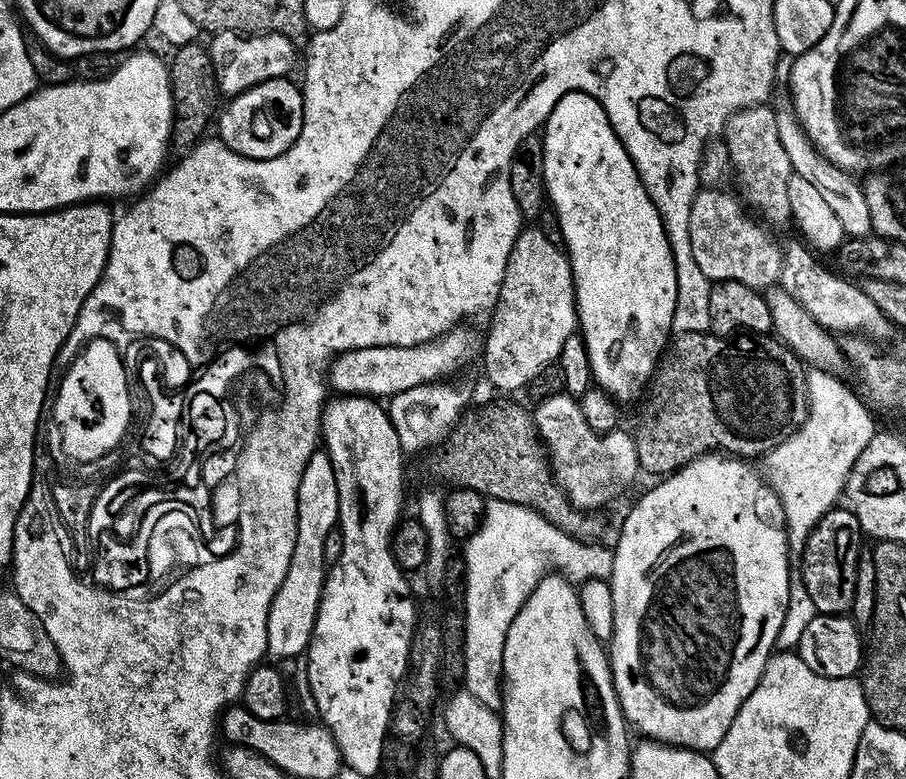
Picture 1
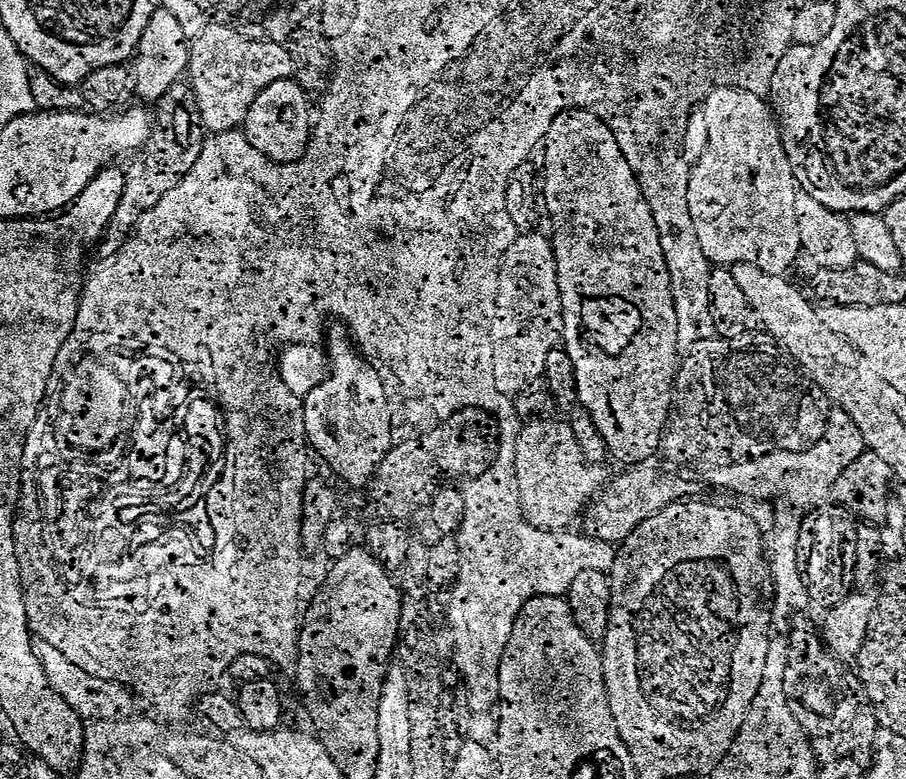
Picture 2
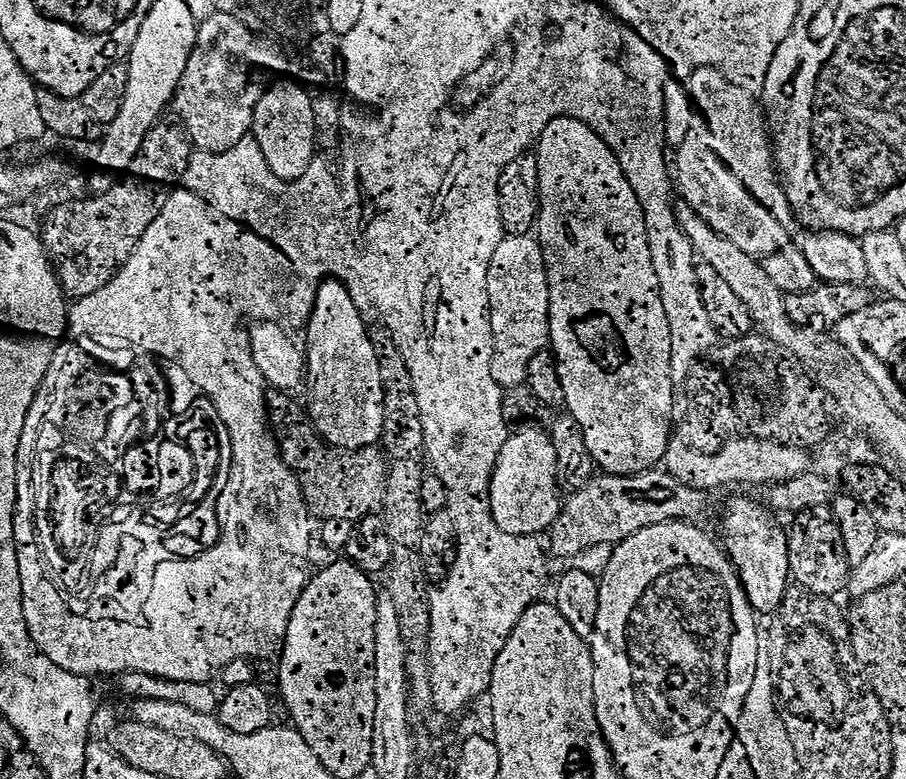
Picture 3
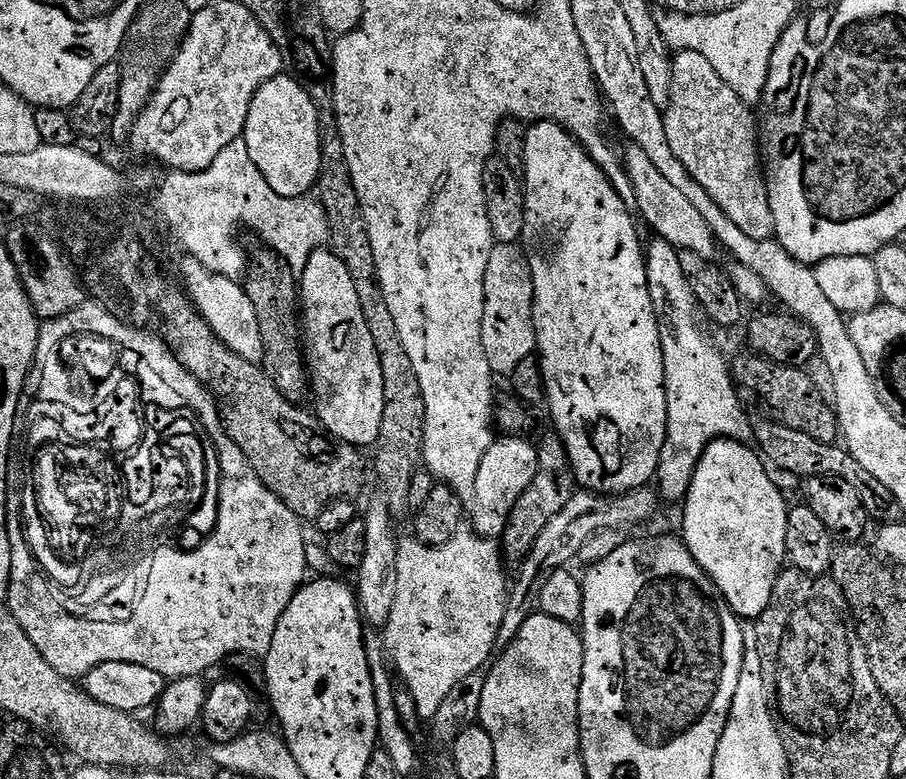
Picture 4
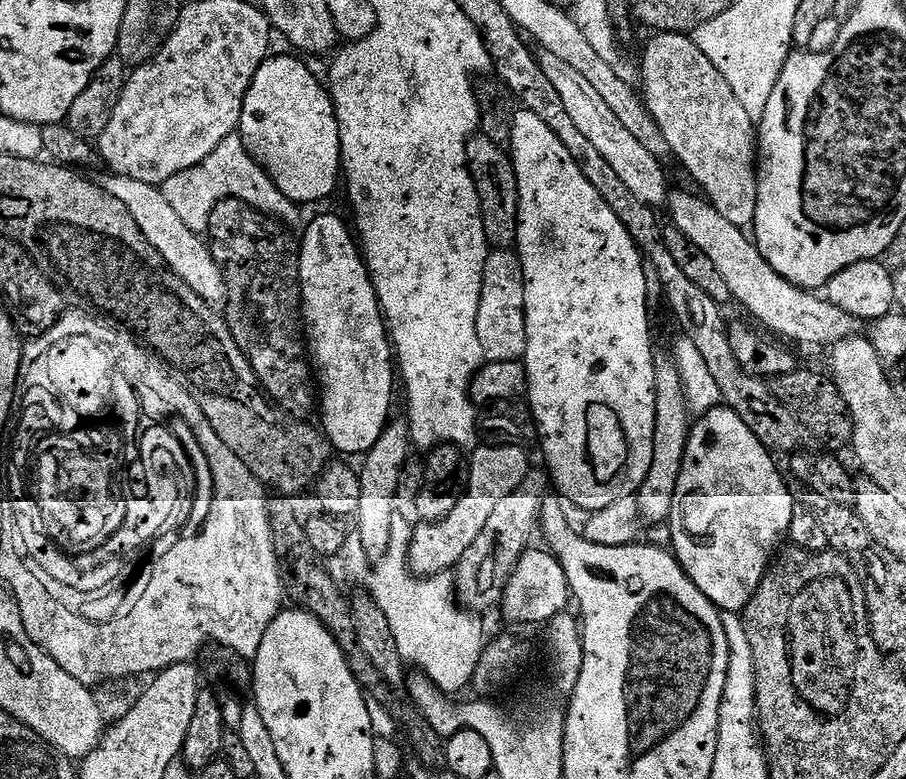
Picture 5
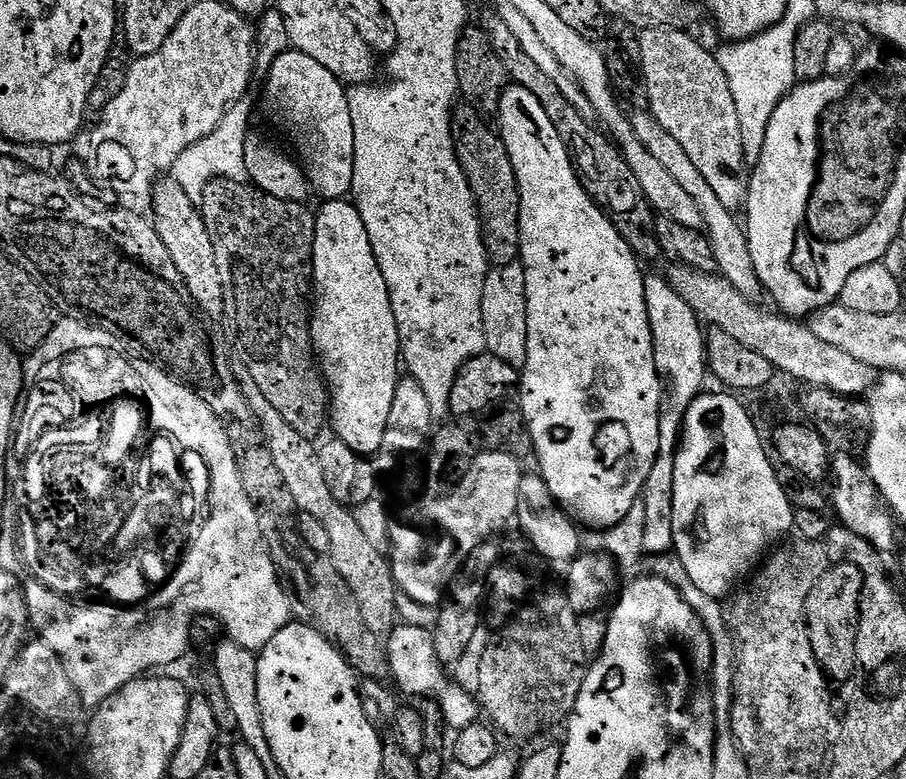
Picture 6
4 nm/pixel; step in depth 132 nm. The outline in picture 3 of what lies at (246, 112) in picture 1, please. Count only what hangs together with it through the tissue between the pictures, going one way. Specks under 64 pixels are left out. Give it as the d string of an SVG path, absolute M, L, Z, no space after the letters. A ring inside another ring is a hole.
M273 83L261 96L252 115L250 132L256 137L267 171L272 171L280 182L291 182L306 174L310 162L317 155L315 117L310 95L299 83L279 83Z

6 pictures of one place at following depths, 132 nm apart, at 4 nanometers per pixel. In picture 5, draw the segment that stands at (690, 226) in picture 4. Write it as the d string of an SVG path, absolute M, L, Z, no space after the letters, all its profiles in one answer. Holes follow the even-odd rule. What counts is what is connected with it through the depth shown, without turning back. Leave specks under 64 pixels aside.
M541 51L538 59L542 74L550 78L558 98L562 98L562 106L566 106L566 114L570 114L570 119L574 121L574 126L578 126L581 134L593 144L594 150L598 150L598 154L602 154L602 158L610 162L610 170L614 170L614 174L622 178L626 190L630 190L630 194L634 194L634 198L638 198L638 202L646 207L653 210L660 210L660 207L663 209L670 195L664 168L660 165L663 163L652 156L645 146L622 126L614 111L606 106L605 99L577 71L546 51Z

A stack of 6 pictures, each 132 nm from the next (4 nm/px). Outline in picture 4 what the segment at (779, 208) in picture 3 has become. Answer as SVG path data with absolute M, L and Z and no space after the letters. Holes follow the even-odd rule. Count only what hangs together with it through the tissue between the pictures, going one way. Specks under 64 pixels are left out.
M697 51L677 53L672 72L673 88L670 103L664 110L664 125L674 156L742 234L771 239L775 224L759 149L757 115L714 70L705 55Z

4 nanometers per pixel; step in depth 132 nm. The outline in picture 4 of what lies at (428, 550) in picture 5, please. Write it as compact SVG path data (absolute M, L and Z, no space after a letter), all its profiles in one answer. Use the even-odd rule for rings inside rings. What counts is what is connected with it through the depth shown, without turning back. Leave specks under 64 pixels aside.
M497 439L486 450L478 466L478 478L474 482L474 498L470 502L470 520L476 523L475 531L481 536L500 538L508 524L508 516L530 482L533 482L539 466L537 445L531 439Z

